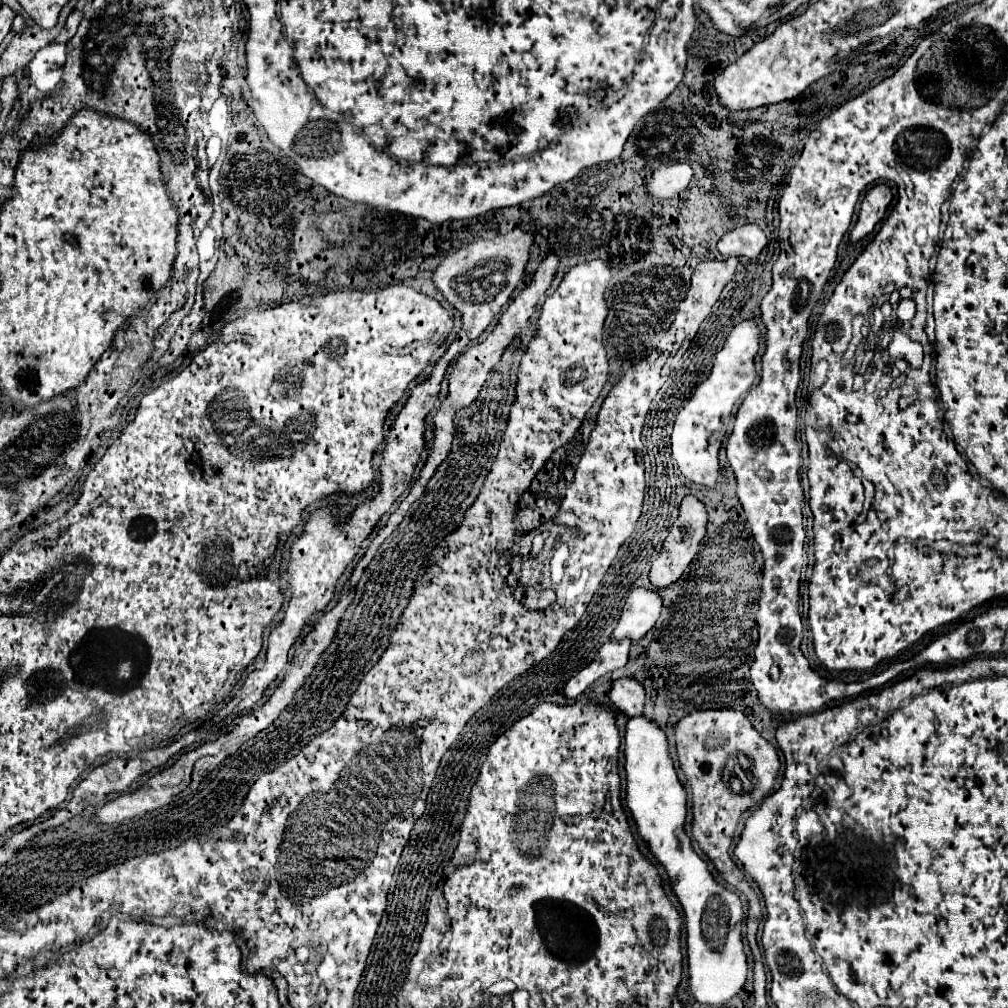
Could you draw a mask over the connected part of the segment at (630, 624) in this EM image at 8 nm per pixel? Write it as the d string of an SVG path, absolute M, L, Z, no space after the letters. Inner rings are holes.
M637 588L629 594L623 614L619 618L617 628L611 634L611 640L629 638L633 644L641 642L647 632L655 626L661 614L661 596L655 590Z

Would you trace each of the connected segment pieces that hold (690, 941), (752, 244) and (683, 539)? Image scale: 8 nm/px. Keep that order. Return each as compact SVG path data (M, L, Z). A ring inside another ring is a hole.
M637 716L627 722L625 774L627 808L633 816L637 832L667 872L673 894L683 908L689 964L687 990L699 1004L723 1006L739 994L747 978L747 960L741 942L741 900L735 892L721 888L707 870L707 864L695 854L691 840L683 830L687 796L675 774L673 760L667 750L667 736L645 716Z
M745 224L745 226L739 226L739 228L727 232L719 240L717 250L721 252L723 258L745 256L745 258L753 260L761 254L761 250L765 246L767 246L767 238L765 238L763 230L757 224Z
M685 496L683 502L681 502L681 508L679 508L679 518L671 526L669 536L663 542L661 554L651 564L649 582L651 582L653 588L657 588L657 590L667 588L667 586L671 586L673 582L677 582L681 578L681 574L693 562L693 558L695 558L695 554L701 546L701 540L705 536L705 524L707 524L707 512L705 512L703 502L699 502L695 496ZM701 514L705 514L705 518Z

